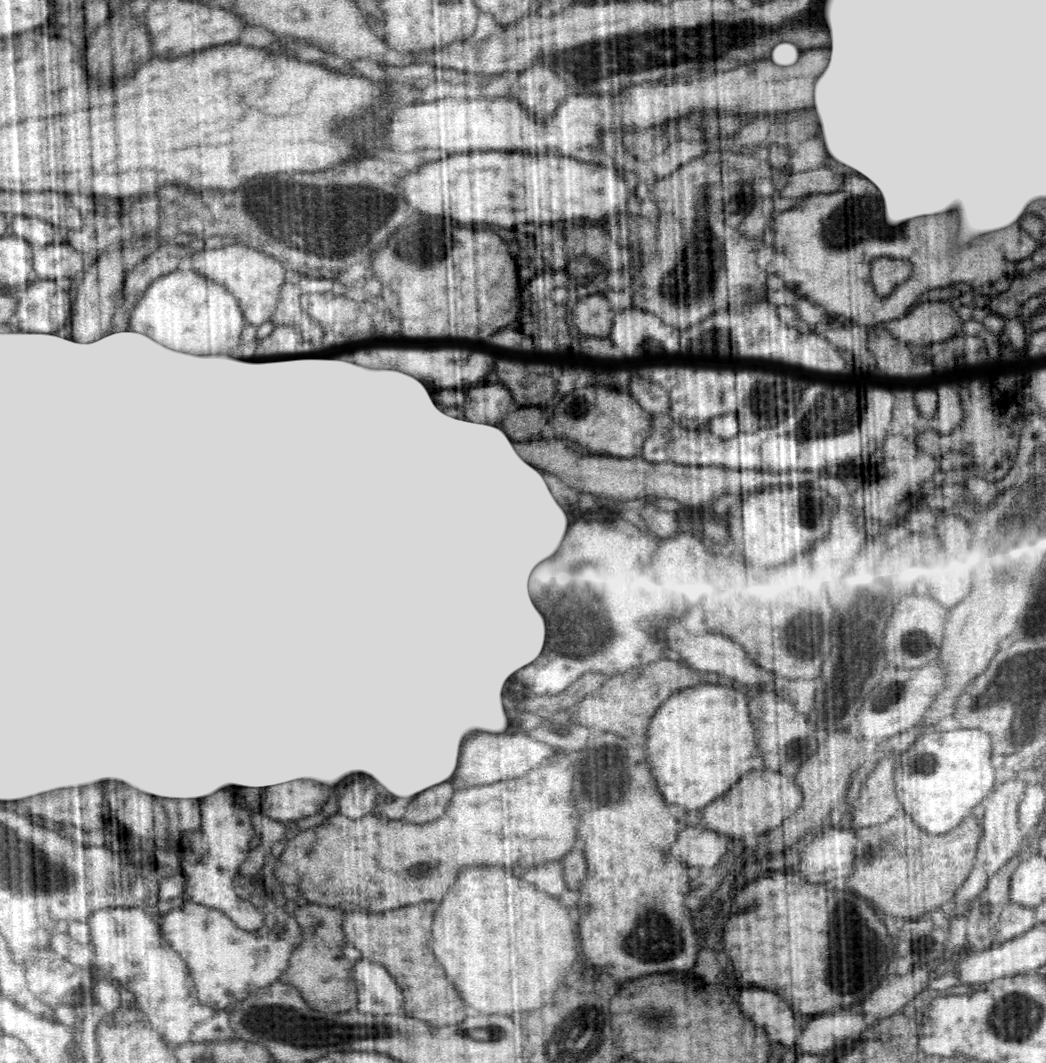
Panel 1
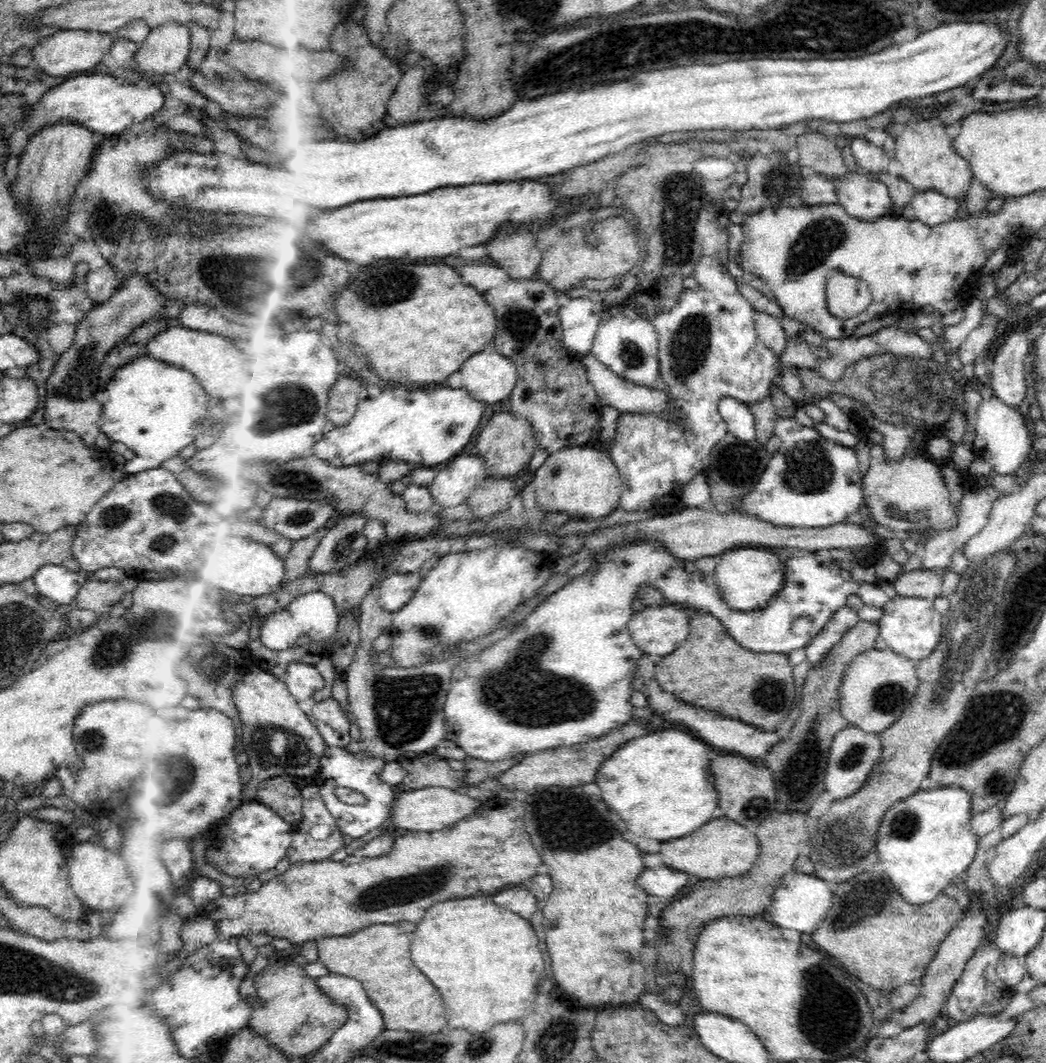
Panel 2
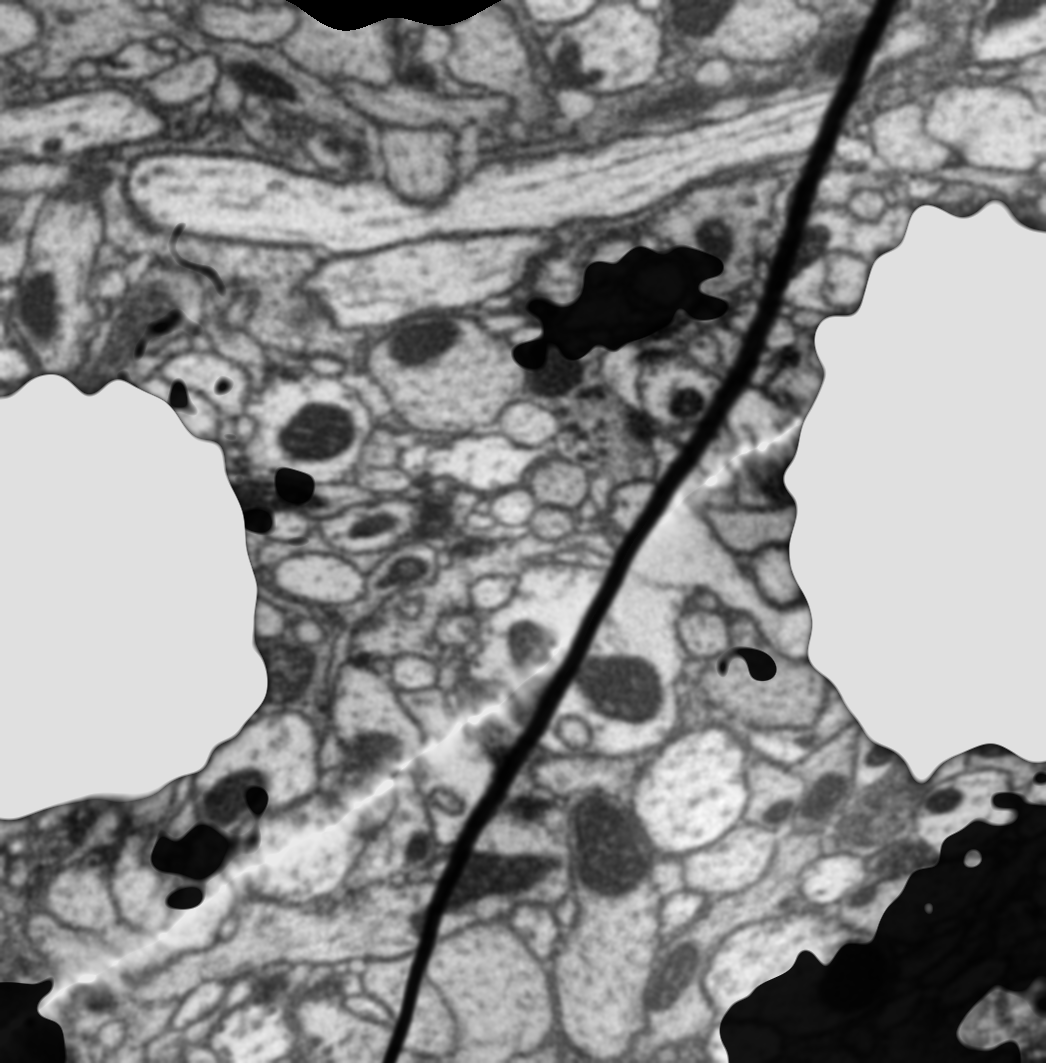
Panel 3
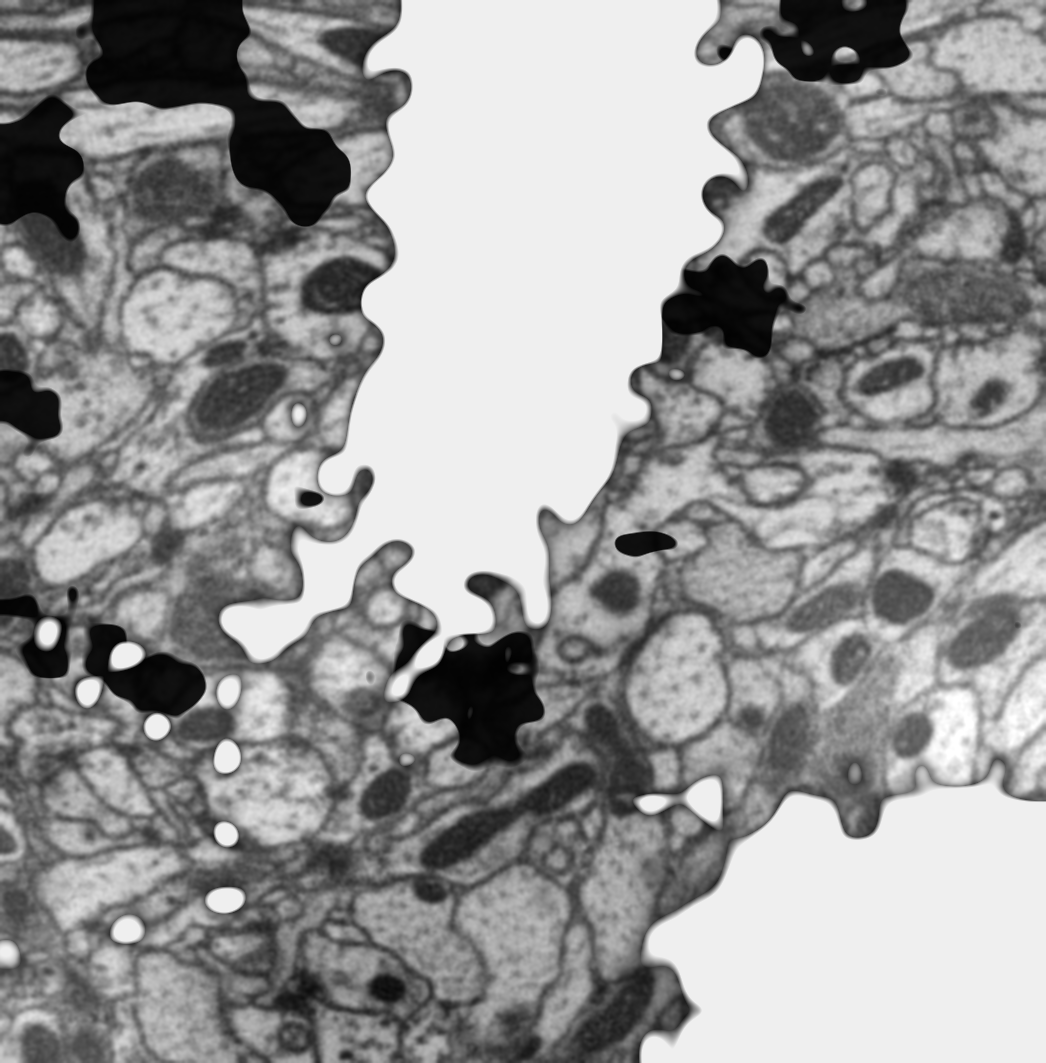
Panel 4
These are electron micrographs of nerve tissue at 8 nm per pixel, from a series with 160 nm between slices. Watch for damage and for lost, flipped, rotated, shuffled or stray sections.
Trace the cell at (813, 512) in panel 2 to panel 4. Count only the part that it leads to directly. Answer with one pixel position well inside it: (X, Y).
(892, 388)

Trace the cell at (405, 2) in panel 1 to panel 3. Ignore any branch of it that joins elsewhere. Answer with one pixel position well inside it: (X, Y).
(420, 162)

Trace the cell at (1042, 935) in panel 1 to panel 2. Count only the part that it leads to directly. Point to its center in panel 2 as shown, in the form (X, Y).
(968, 1039)

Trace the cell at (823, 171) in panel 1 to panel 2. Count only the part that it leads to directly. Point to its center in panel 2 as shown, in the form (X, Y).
(818, 190)

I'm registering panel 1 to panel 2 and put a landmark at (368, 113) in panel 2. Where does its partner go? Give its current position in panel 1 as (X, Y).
(443, 69)

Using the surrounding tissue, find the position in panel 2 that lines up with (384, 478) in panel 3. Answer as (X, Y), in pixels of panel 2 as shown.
(343, 448)

